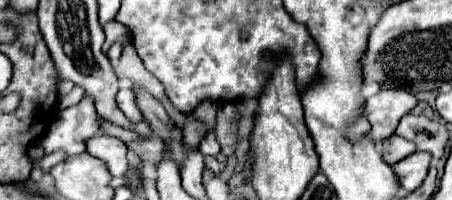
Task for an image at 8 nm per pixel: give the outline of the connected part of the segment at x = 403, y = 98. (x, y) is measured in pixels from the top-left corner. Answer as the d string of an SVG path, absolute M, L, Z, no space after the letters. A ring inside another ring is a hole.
M392 88L392 90L380 90L376 96L368 98L364 102L364 110L362 116L370 122L372 130L372 140L380 142L386 140L394 134L400 118L404 114L408 114L414 106L418 104L418 100L400 88Z

